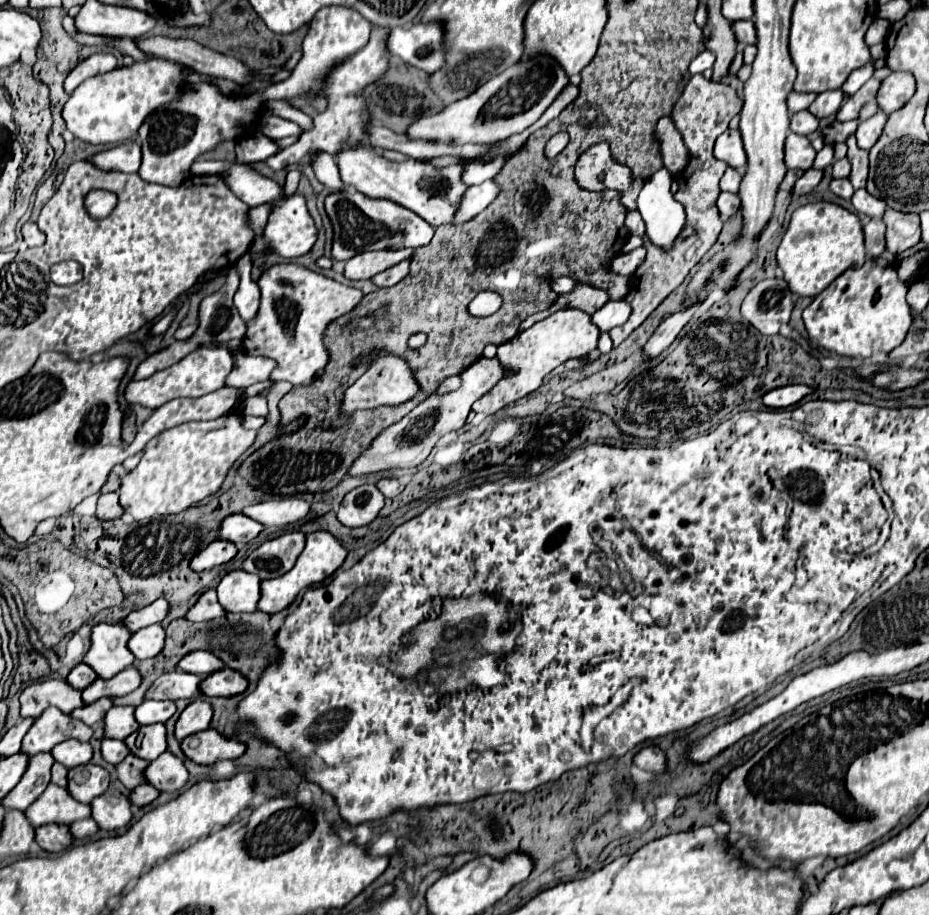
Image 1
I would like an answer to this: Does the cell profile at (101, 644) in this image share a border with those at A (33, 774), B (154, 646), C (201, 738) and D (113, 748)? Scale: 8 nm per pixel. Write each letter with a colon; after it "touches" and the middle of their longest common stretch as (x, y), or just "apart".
A: apart
B: touches (128, 647)
C: apart
D: apart

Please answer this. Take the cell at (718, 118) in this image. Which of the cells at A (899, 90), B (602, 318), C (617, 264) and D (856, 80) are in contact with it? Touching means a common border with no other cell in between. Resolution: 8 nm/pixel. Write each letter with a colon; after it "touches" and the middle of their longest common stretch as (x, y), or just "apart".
A: apart
B: touches (628, 317)
C: touches (642, 261)
D: apart

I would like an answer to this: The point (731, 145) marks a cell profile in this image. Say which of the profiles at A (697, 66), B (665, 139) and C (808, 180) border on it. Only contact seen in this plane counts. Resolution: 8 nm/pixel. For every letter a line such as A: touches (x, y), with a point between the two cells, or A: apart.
A: apart
B: apart
C: apart

